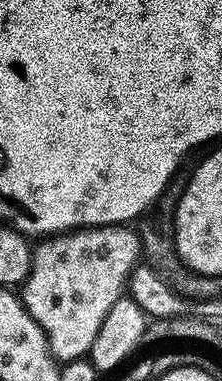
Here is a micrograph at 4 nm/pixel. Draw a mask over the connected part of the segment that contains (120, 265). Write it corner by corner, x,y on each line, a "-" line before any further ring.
110,225
108,227
82,227
75,231
66,231
42,238
41,244
32,248
33,264
29,270
29,275
25,282
19,288
19,298
21,304
27,309
27,313
31,313
31,317
37,320
37,324
43,329
43,333
49,342
49,352
53,354
53,358
57,360
58,364
64,365
67,363
74,363
76,359
85,359
89,351
93,347
95,337
99,333
99,329
103,325
103,321
107,317
107,313
111,313
111,309
115,305
115,301
119,301
126,294
127,284
129,282
130,274
136,270
141,259
141,239
132,231
132,226
129,225

